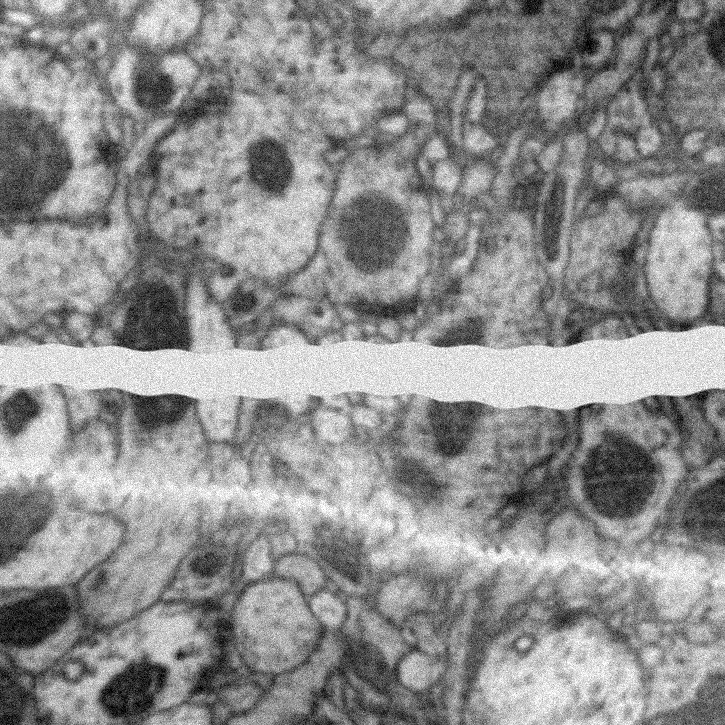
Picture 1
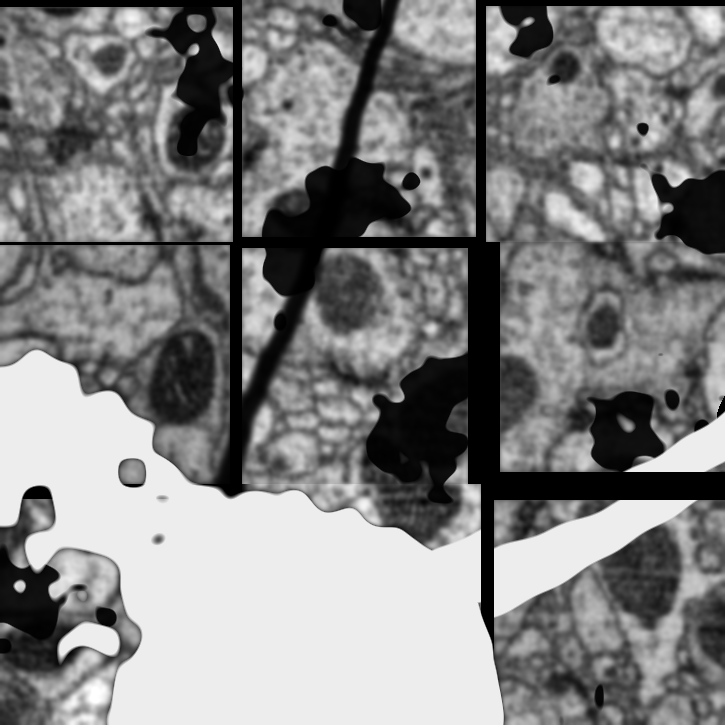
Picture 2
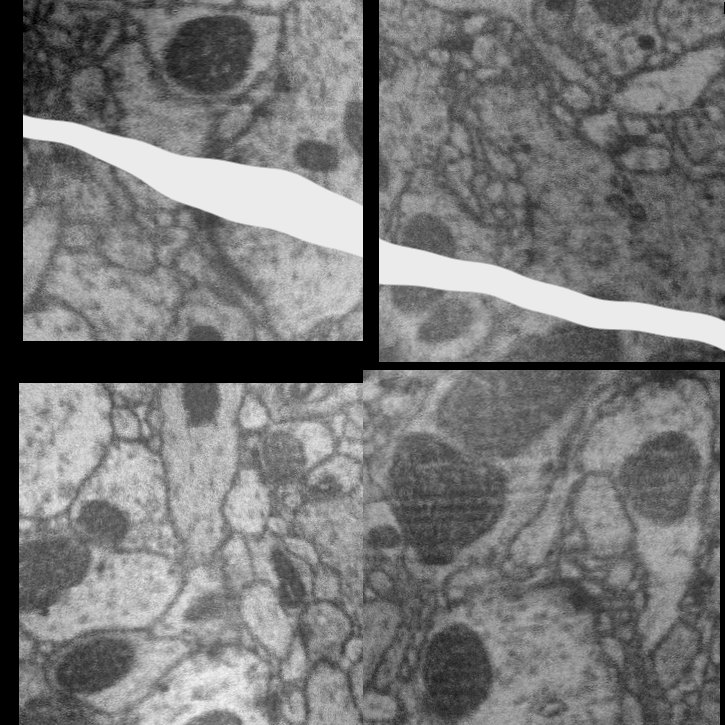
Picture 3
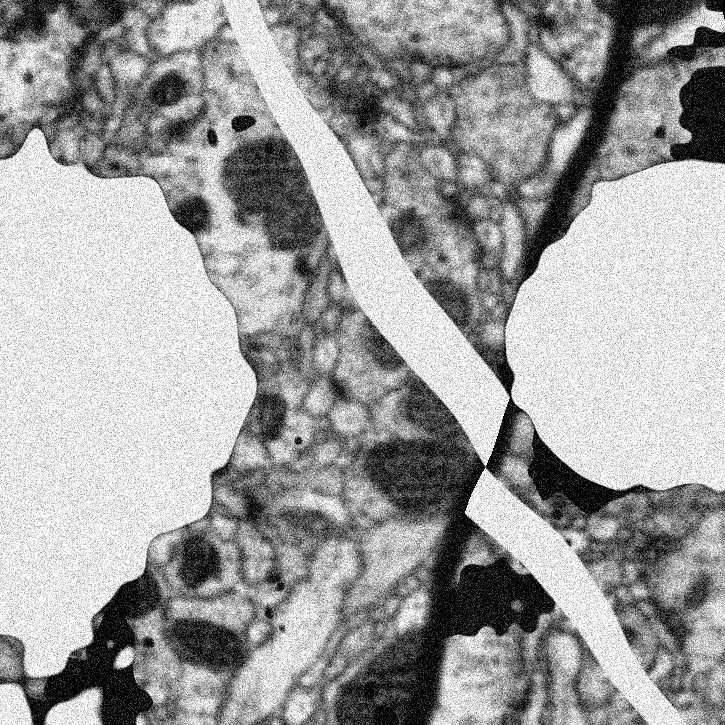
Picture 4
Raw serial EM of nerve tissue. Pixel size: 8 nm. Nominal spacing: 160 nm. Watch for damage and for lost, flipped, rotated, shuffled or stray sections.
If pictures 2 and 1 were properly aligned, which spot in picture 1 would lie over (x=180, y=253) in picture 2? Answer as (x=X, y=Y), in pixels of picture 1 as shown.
(x=139, y=199)

